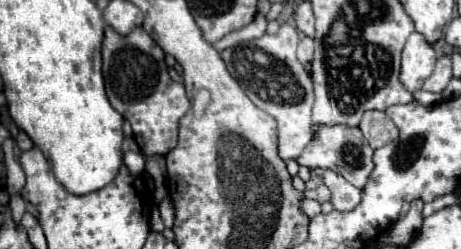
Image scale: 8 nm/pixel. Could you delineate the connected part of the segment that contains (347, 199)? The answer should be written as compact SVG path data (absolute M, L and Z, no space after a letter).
M324 170L322 172L322 182L330 188L330 192L332 192L330 202L334 204L336 210L342 210L342 212L352 210L360 202L362 192L358 188L354 188L350 182L346 182L340 174L336 174L332 170Z

